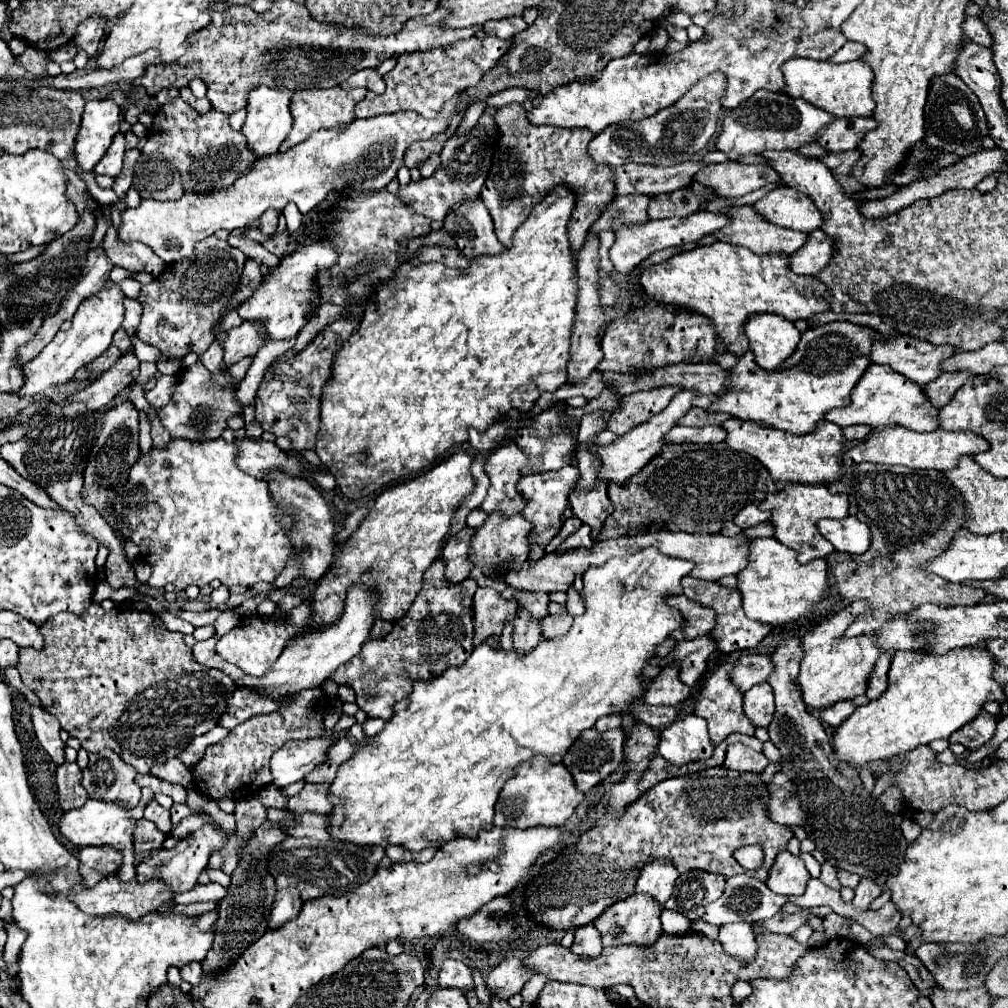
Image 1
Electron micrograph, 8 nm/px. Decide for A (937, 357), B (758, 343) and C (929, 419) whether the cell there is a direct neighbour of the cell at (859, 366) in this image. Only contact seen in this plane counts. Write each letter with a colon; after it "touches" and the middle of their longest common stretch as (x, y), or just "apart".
A: touches (871, 349)
B: touches (780, 363)
C: touches (850, 394)

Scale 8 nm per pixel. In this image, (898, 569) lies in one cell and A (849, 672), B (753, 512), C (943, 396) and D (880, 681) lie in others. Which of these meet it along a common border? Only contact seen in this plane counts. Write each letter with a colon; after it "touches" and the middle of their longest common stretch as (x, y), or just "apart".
A: touches (859, 616)
B: apart
C: apart
D: apart

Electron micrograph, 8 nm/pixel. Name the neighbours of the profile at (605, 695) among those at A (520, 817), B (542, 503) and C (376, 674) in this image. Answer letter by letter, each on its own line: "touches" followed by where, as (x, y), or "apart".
A: touches (520, 764)
B: apart
C: touches (427, 679)

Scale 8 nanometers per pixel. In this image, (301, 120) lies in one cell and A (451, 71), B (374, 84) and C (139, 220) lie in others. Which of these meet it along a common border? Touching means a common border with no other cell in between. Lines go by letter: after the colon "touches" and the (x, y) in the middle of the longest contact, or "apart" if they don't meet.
A: touches (358, 102)
B: touches (356, 87)
C: touches (313, 132)

